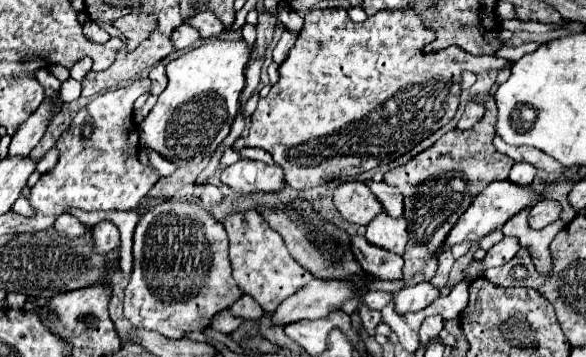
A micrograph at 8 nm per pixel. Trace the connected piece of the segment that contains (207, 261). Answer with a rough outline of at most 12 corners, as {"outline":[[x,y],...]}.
{"outline":[[195,201],[135,227],[125,317],[169,339],[243,291],[229,239]]}

